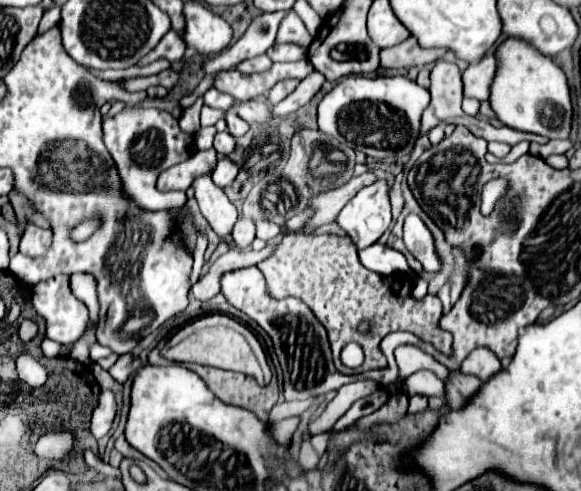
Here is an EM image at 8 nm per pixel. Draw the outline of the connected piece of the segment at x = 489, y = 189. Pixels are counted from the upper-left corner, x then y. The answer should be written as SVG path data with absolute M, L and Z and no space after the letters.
M492 178L490 182L484 184L482 196L486 196L486 200L488 200L488 208L484 208L486 216L490 216L496 202L500 202L508 194L508 188L510 188L510 182L506 178Z

